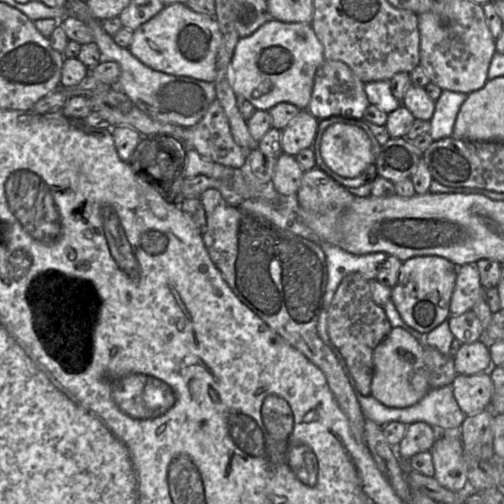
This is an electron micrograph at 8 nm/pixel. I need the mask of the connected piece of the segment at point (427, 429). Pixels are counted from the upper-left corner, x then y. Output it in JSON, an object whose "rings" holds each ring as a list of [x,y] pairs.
{"rings":[[[415,422],[407,426],[406,433],[396,451],[402,460],[408,460],[417,453],[430,451],[439,432],[425,422]]]}

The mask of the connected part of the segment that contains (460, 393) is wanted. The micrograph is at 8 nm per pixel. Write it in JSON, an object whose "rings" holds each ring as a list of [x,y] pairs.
{"rings":[[[489,371],[474,375],[457,374],[451,386],[455,399],[465,415],[490,409],[493,382]]]}

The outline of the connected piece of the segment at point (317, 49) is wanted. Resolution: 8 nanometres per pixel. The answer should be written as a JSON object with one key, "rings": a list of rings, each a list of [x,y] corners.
{"rings":[[[271,19],[252,35],[237,42],[231,61],[232,88],[236,95],[247,99],[258,110],[269,111],[276,104],[288,102],[307,110],[317,71],[324,63],[324,48],[311,24],[290,23]]]}

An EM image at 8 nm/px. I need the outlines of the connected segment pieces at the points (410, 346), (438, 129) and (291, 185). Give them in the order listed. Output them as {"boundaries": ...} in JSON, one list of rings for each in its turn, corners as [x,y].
{"boundaries":[[[[392,327],[389,334],[375,348],[374,374],[371,395],[382,404],[405,408],[420,401],[430,390],[428,372],[424,362],[424,344],[401,327]]],[[[442,90],[430,119],[429,133],[434,141],[452,136],[458,112],[467,96],[468,94],[461,92]]],[[[282,152],[277,157],[272,185],[282,197],[295,197],[303,174],[304,171],[296,158]]]]}

